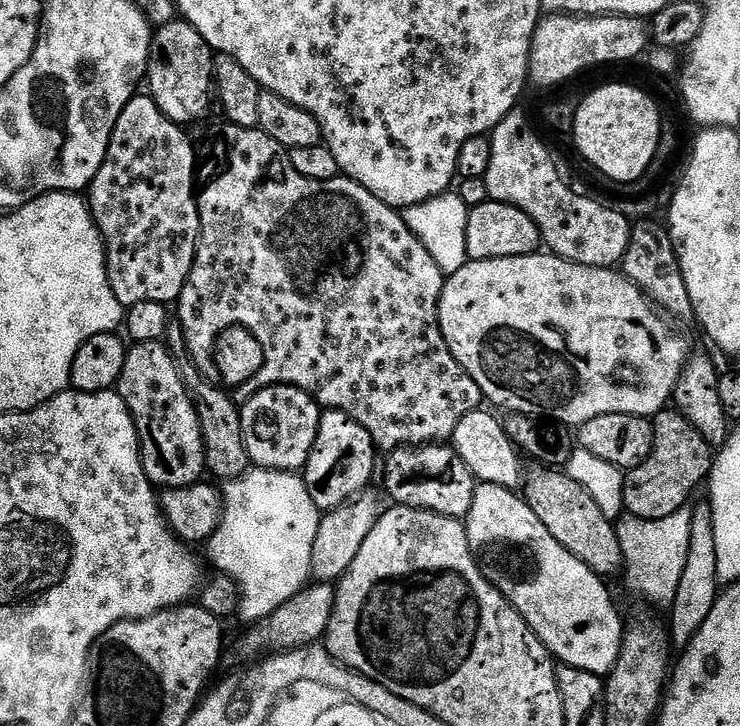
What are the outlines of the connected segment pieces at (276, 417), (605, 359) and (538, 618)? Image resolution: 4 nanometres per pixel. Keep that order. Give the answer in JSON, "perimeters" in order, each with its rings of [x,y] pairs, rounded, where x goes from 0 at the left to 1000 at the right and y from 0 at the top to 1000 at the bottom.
{"perimeters":[[[[357,529],[331,548],[322,566],[324,602],[342,640],[364,646],[409,646],[424,614],[434,558],[396,529]]],[[[726,344],[723,347],[714,347],[709,353],[680,353],[678,355],[662,355],[661,358],[632,358],[627,365],[618,372],[612,380],[607,379],[600,387],[600,397],[595,401],[595,410],[592,417],[592,445],[595,449],[595,459],[600,461],[600,468],[605,474],[605,481],[611,483],[611,492],[624,504],[624,510],[630,510],[630,515],[635,521],[641,521],[641,526],[649,533],[649,544],[655,552],[666,551],[670,556],[677,556],[681,565],[686,567],[708,567],[714,573],[726,576],[739,576],[746,581],[755,581],[758,585],[774,584],[782,587],[791,584],[797,576],[807,574],[808,570],[857,570],[858,573],[869,573],[872,576],[885,574],[886,569],[899,561],[897,556],[909,550],[914,526],[919,522],[919,512],[924,508],[926,501],[930,500],[932,481],[930,481],[930,468],[919,457],[912,457],[895,437],[891,435],[888,420],[873,406],[869,397],[861,394],[850,380],[843,379],[842,373],[834,372],[831,368],[824,369],[804,369],[803,366],[792,366],[791,364],[778,364],[773,358],[762,358],[754,351],[739,350],[734,353],[734,346]]],[[[645,665],[638,674],[638,694],[630,704],[626,723],[638,764],[654,787],[654,795],[714,858],[714,866],[741,891],[747,905],[758,916],[768,915],[762,917],[769,921],[820,933],[831,917],[843,864],[841,853],[832,844],[832,832],[816,806],[820,803],[804,788],[799,788],[785,771],[776,769],[770,758],[759,753],[749,736],[743,736],[743,730],[727,719],[727,711],[722,702],[716,702],[707,682],[696,676],[666,667]]]]}

